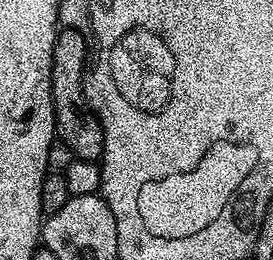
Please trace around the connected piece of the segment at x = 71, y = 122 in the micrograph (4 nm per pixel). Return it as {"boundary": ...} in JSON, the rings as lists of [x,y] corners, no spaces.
{"boundary":[[[60,28],[53,43],[53,67],[51,68],[51,94],[55,100],[55,132],[58,140],[69,147],[75,159],[98,162],[103,156],[103,128],[99,118],[83,98],[83,73],[87,69],[87,41],[77,30]]]}

